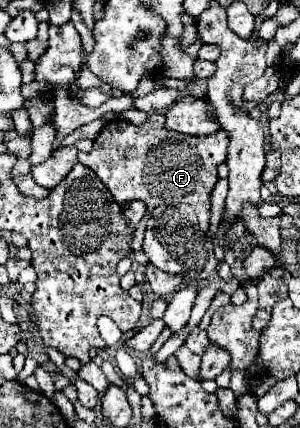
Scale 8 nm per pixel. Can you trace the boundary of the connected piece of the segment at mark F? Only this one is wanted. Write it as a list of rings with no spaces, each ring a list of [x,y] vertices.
[[[156,111],[156,113],[150,113],[146,123],[142,125],[134,125],[122,119],[106,123],[94,141],[94,149],[90,153],[78,153],[78,159],[82,165],[90,167],[98,175],[98,179],[108,187],[116,203],[140,200],[144,203],[152,203],[152,209],[156,205],[188,203],[196,209],[198,225],[206,233],[210,225],[211,214],[211,204],[208,199],[218,179],[216,167],[222,161],[226,161],[226,147],[228,147],[228,133],[224,129],[216,131],[214,135],[206,135],[206,137],[190,137],[190,135],[174,133],[164,127],[164,111]]]

